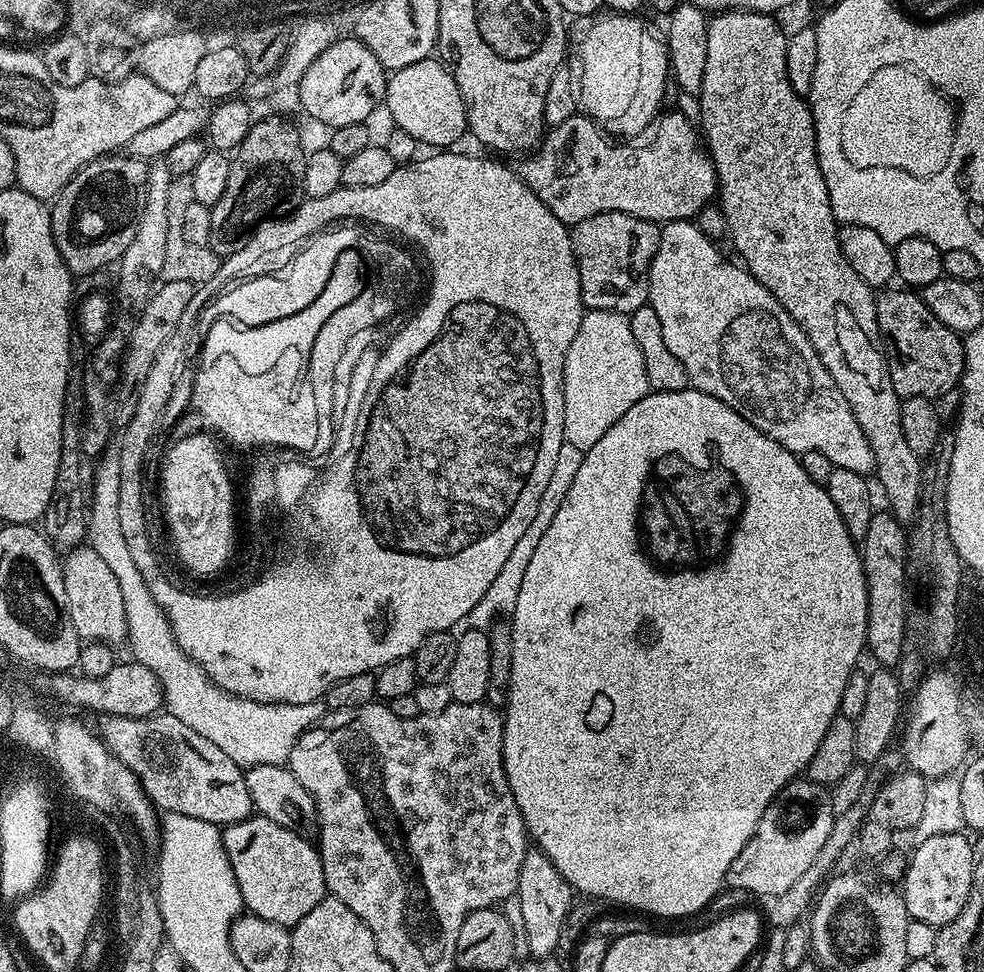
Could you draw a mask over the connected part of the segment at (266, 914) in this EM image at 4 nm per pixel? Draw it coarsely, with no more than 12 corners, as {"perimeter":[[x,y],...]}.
{"perimeter":[[259,814],[222,835],[244,908],[291,930],[324,900],[307,835]]}

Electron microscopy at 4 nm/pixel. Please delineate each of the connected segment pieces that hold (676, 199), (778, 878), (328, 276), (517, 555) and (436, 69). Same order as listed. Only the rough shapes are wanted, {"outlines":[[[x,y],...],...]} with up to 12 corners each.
{"outlines":[[[587,114],[518,165],[562,223],[692,220],[716,168],[697,125],[659,117],[649,148]],[[807,778],[770,802],[729,889],[782,895],[830,838],[829,789]],[[340,226],[309,236],[292,260],[229,287],[238,324],[291,320],[324,296],[362,236]],[[564,442],[529,529],[467,618],[485,631],[511,615],[539,539],[585,453]],[[439,59],[388,76],[392,124],[448,150],[468,132],[458,82]]]}

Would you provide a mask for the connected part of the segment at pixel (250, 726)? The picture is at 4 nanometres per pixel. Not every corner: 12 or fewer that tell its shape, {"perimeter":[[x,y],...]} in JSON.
{"perimeter":[[121,450],[97,459],[88,546],[118,578],[131,659],[167,715],[244,770],[287,765],[323,699],[222,690],[172,637],[119,522]]}

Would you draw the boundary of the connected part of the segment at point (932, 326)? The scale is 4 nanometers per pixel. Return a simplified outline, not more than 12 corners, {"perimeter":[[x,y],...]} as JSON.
{"perimeter":[[919,291],[876,296],[890,382],[901,397],[957,391],[961,333]]}

